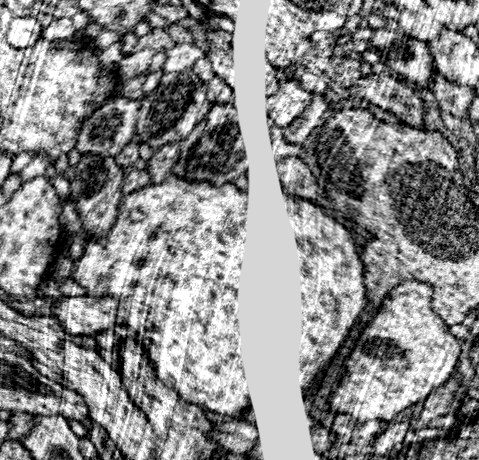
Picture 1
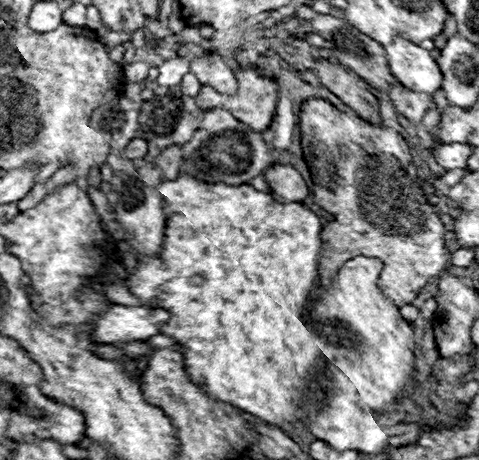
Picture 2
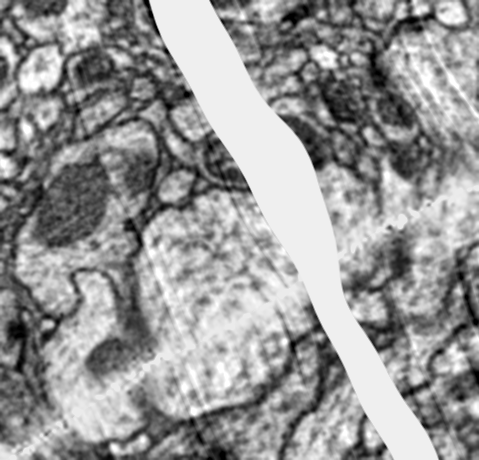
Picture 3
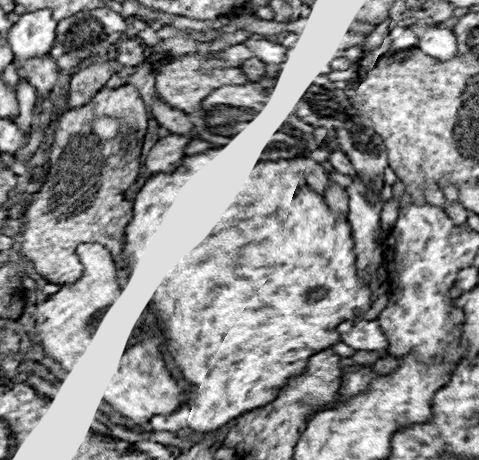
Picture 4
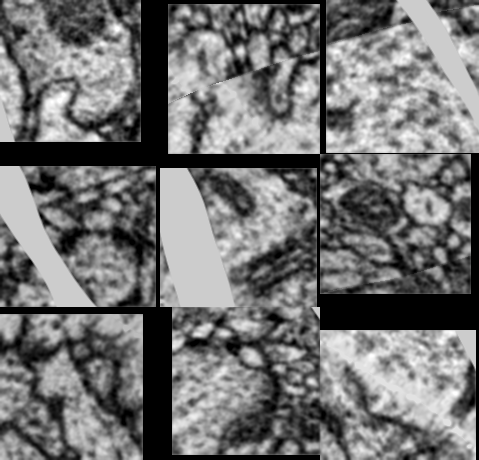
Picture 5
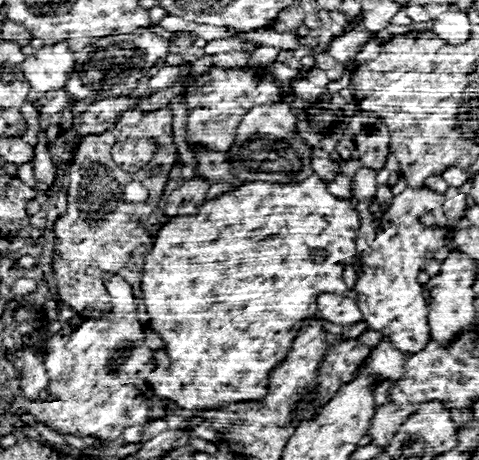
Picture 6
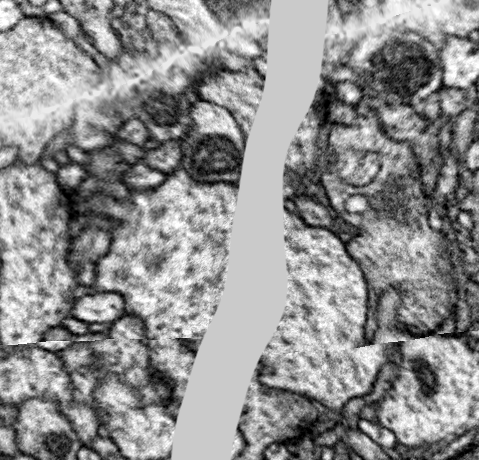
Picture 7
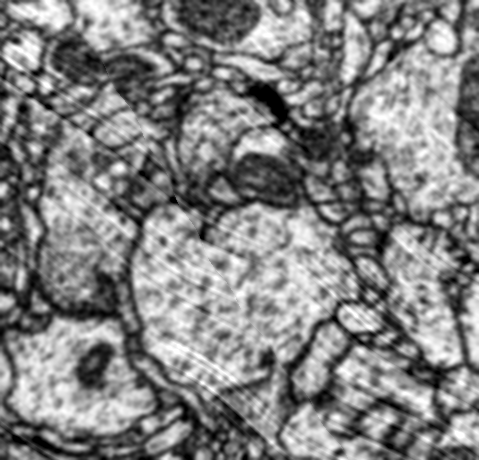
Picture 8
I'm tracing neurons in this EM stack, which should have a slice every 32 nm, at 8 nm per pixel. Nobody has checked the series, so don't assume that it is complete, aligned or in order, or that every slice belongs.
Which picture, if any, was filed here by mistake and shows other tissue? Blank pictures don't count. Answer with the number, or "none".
none

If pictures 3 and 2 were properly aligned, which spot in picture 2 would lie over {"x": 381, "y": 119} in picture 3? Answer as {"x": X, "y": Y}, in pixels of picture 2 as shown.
{"x": 123, "y": 130}

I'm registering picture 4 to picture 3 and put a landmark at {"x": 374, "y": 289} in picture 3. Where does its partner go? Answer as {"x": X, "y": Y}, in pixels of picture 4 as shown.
{"x": 371, "y": 319}

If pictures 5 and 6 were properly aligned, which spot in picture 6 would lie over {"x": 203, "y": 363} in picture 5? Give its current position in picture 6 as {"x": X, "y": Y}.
{"x": 413, "y": 50}

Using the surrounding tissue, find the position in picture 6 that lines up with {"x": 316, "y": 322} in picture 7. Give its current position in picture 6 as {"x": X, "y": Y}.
{"x": 202, "y": 320}

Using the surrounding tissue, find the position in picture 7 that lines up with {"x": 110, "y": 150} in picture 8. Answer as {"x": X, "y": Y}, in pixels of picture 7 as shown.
{"x": 360, "y": 187}

